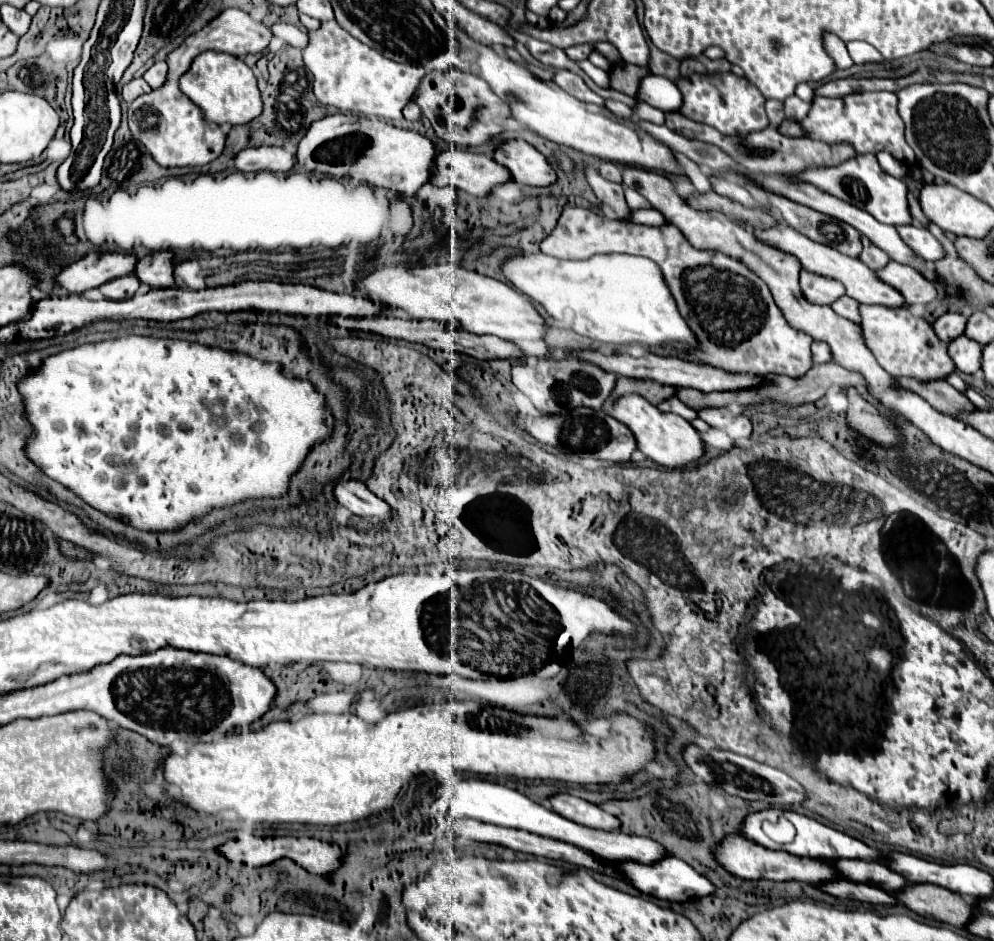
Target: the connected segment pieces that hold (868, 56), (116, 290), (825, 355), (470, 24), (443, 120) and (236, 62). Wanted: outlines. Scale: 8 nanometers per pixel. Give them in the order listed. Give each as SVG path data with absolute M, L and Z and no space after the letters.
M848 42L846 46L848 46L848 52L850 52L854 64L882 62L882 60L884 60L882 54L880 54L874 46L870 46L870 44L866 44L866 42Z
M128 274L128 276L114 278L106 284L102 284L100 292L110 300L126 300L126 298L134 296L138 288L140 288L140 280L134 274Z
M812 342L812 362L814 364L830 362L830 348L822 342Z
M462 4L450 6L448 8L448 16L456 26L462 26L462 30L466 30L474 40L494 46L494 44L502 44L502 46L514 46L514 38L498 24L494 24L492 20L464 8Z
M448 70L446 74L428 72L412 100L420 104L436 134L456 146L480 146L484 136L490 138L504 130L504 126L494 120L510 118L510 108L498 100L498 96L486 82L482 82L482 78L462 74L460 70Z
M206 50L196 56L190 70L180 78L180 90L204 110L206 120L216 124L248 124L262 112L260 90L252 68L240 58L226 52Z

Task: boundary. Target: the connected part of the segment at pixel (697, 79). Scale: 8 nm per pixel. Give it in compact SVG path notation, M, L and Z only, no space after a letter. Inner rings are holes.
M732 72L726 74L692 74L690 78L680 78L676 82L684 96L684 104L680 108L680 114L704 122L708 126L714 126L722 134L748 134L750 130L762 130L768 126L766 110L764 110L764 96L756 86L752 86L746 78L740 78Z

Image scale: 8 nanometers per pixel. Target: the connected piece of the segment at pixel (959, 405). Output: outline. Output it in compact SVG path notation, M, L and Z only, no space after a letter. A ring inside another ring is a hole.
M900 378L898 380L900 386L906 386L910 390L914 390L916 394L920 394L922 398L926 398L936 410L956 418L956 414L960 414L962 410L968 412L974 410L976 406L958 390L954 390L948 382L912 382L912 378Z

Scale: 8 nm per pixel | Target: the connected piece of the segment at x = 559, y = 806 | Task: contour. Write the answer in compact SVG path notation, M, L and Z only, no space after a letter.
M552 794L548 798L550 806L554 812L562 814L564 818L570 818L572 822L578 822L582 826L590 826L590 828L598 828L598 830L618 830L620 828L620 820L604 810L600 810L598 806L570 796L570 794Z

